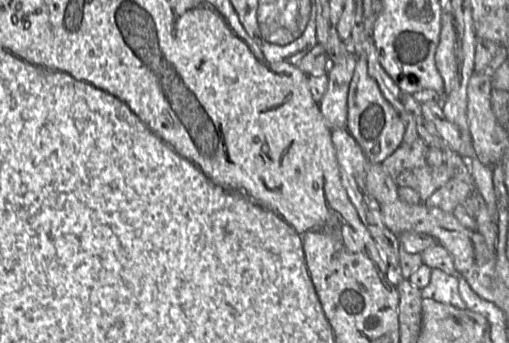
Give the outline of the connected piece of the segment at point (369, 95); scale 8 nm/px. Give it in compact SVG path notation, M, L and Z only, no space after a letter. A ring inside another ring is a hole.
M358 60L348 92L346 130L361 148L368 163L379 164L402 143L405 125L396 109L383 96L377 82L369 76L367 60Z

